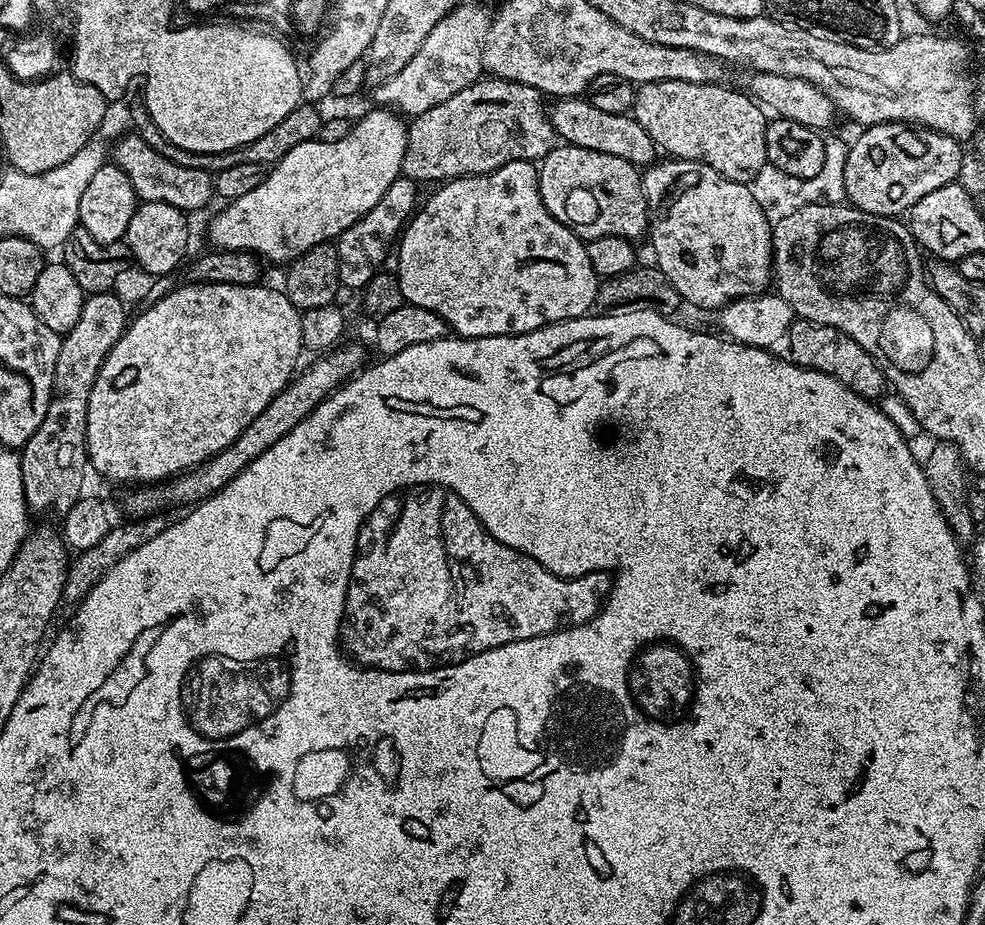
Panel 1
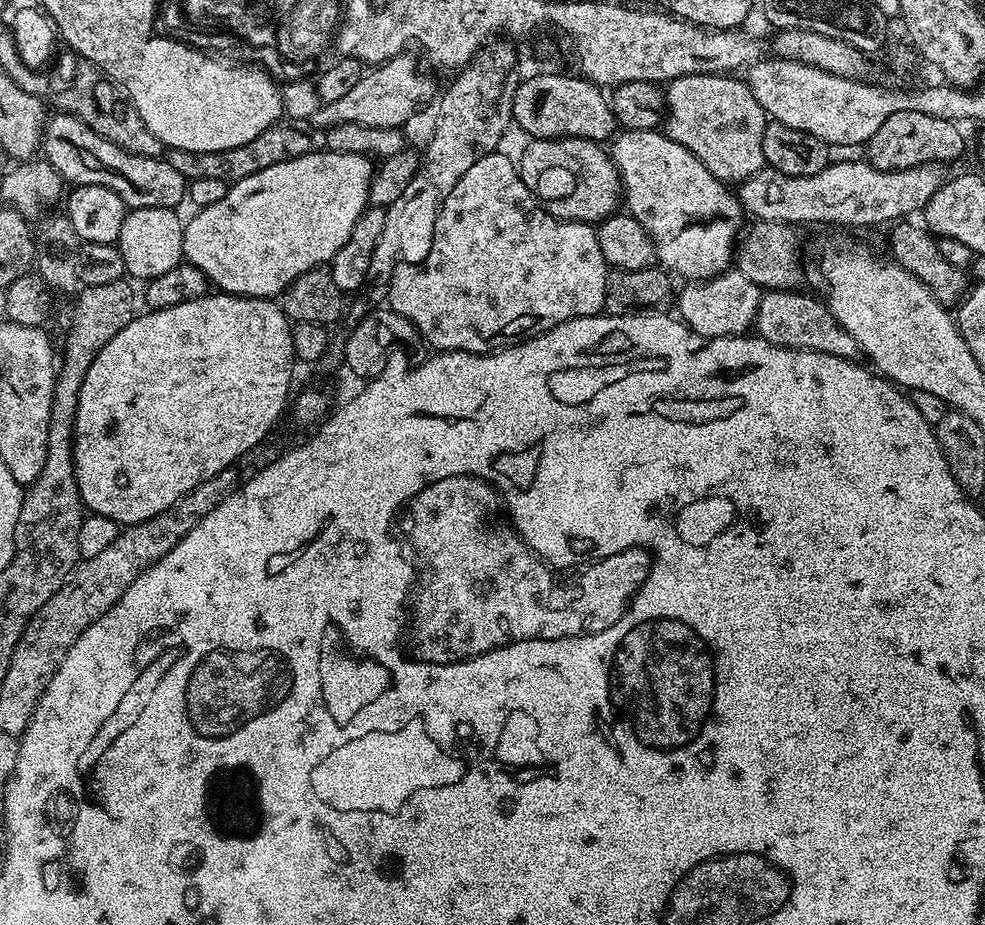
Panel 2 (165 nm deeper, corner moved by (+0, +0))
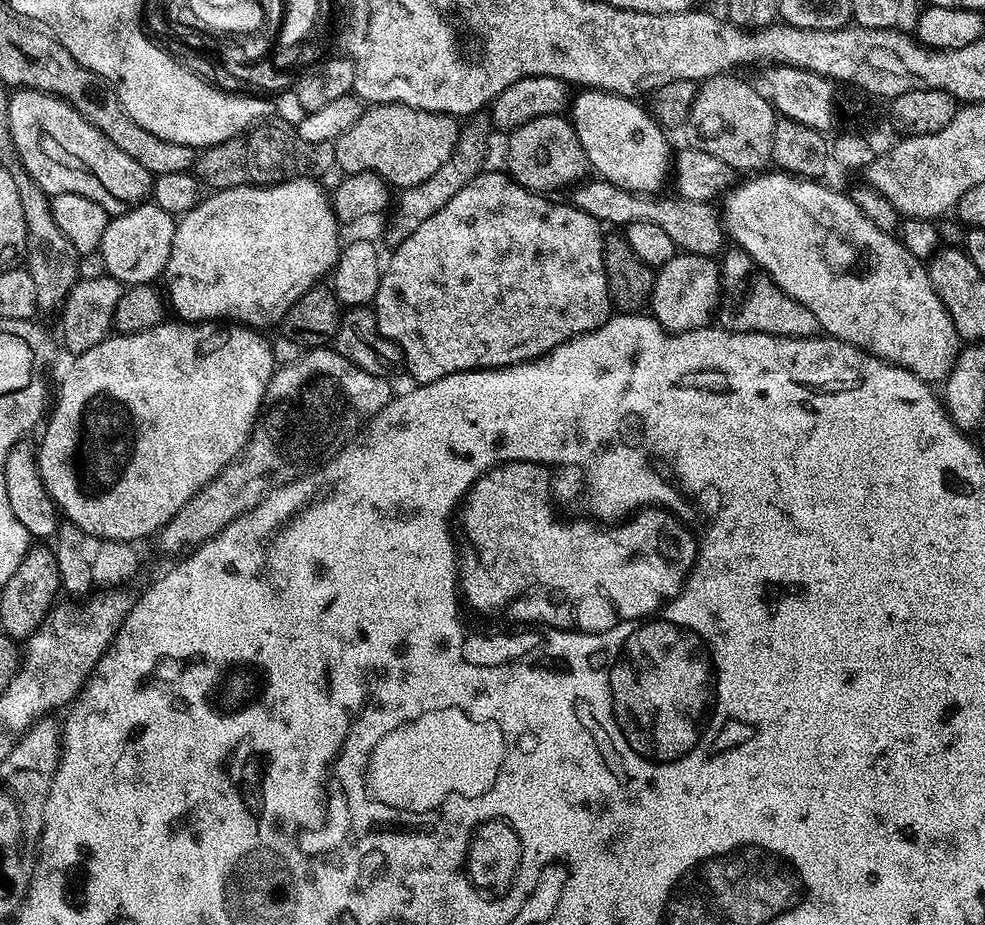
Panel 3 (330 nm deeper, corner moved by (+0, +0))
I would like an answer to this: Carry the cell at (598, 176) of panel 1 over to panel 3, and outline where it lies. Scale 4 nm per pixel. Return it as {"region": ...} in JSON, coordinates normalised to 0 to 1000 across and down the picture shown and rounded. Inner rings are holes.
{"region":[[[572,124],[542,128],[526,136],[521,143],[515,144],[514,151],[516,151],[514,185],[520,194],[525,195],[532,203],[537,203],[539,208],[560,210],[563,203],[580,204],[598,189],[597,168],[587,154],[587,145],[580,129]]]}

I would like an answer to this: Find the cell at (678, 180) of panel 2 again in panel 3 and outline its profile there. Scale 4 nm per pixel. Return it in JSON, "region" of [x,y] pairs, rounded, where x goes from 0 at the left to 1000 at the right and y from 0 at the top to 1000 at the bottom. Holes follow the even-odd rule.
{"region":[[[593,97],[590,104],[580,109],[579,129],[587,145],[587,154],[597,168],[600,185],[606,191],[617,195],[623,201],[631,201],[631,205],[643,210],[666,210],[674,198],[679,198],[680,183],[684,177],[684,169],[678,165],[678,151],[675,139],[662,129],[653,111],[636,104],[624,104],[621,99]]]}

